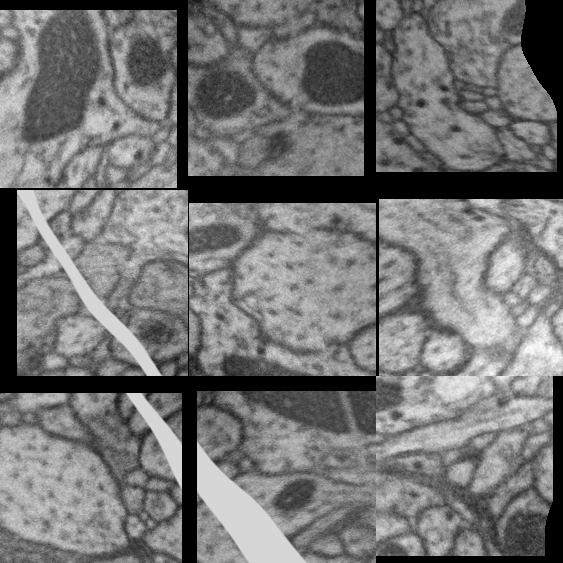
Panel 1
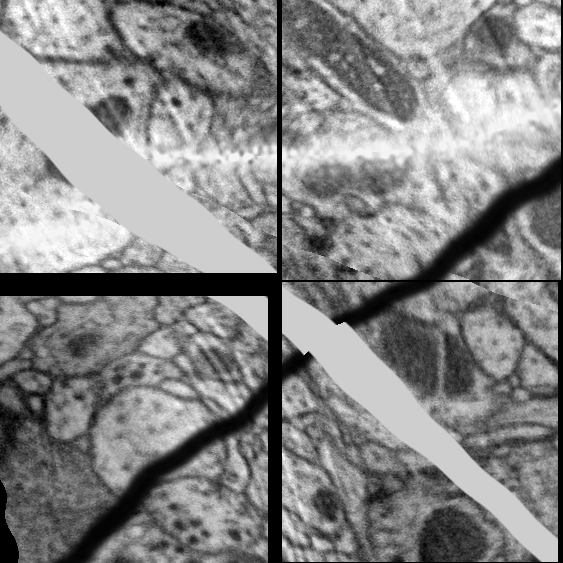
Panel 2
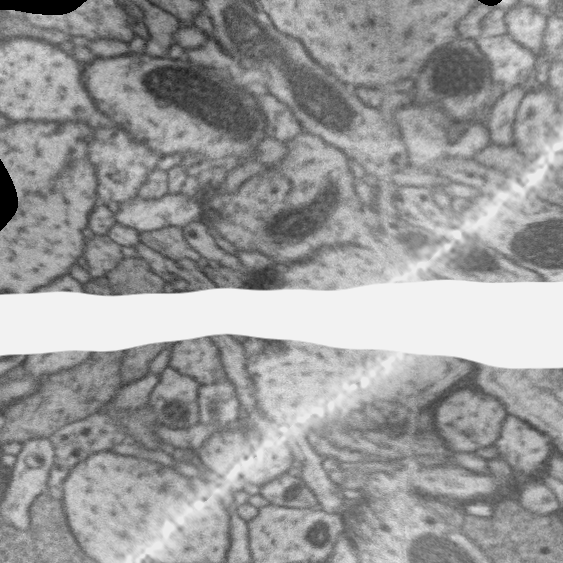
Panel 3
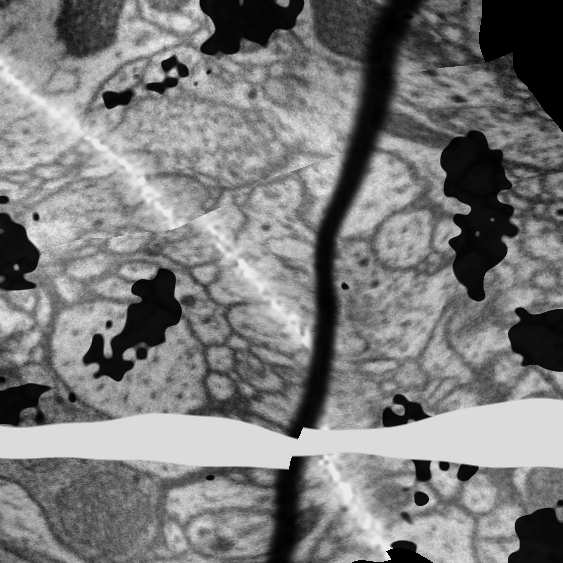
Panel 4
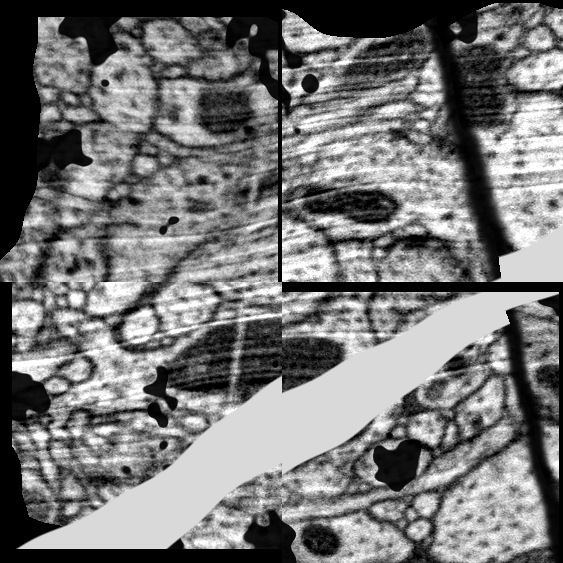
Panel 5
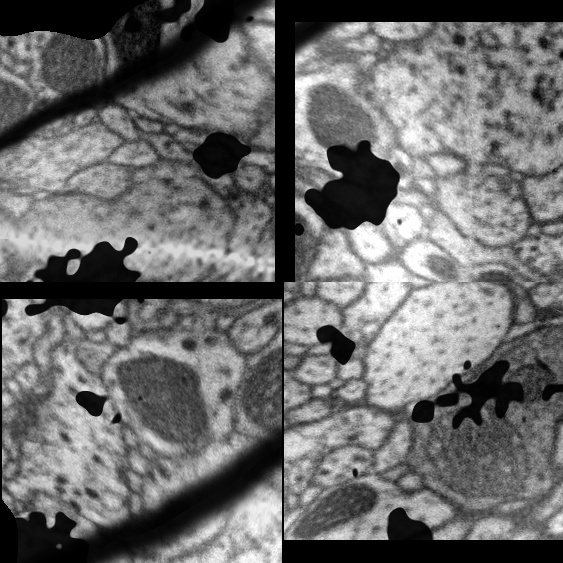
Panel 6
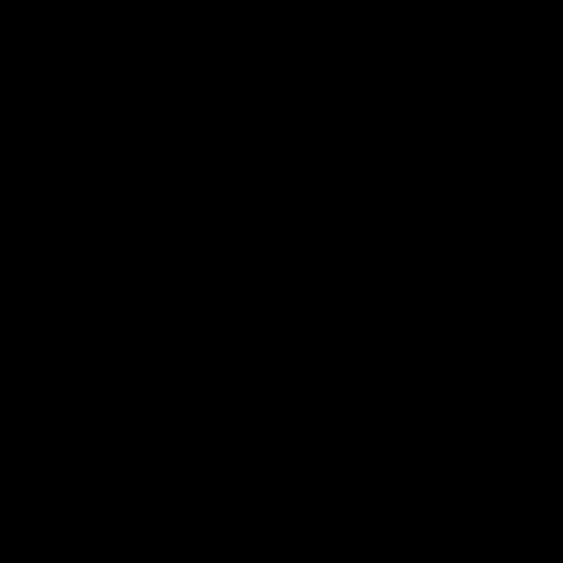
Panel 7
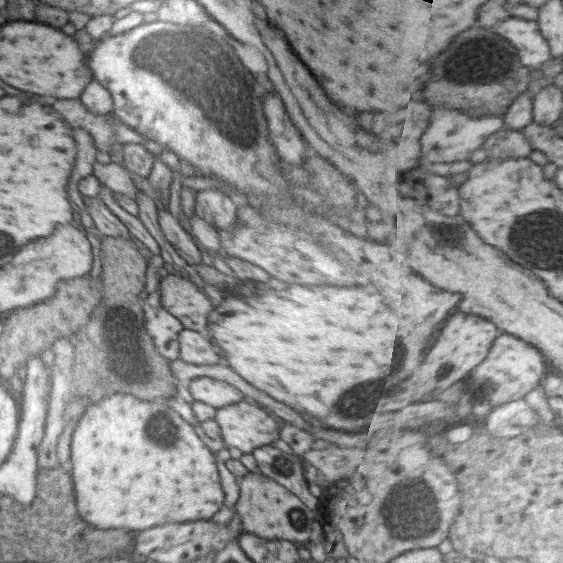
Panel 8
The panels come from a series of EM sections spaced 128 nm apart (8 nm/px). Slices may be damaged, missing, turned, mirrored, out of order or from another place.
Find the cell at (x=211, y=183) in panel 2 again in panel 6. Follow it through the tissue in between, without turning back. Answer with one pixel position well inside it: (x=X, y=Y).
(x=119, y=121)

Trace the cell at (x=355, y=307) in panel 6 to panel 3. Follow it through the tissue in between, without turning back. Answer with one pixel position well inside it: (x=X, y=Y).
(x=174, y=398)

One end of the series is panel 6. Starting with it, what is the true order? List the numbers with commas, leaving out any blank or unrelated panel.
6, 4, 1, 5, 2, 3, 8

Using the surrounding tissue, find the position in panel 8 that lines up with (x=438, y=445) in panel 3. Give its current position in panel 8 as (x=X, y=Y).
(x=435, y=381)

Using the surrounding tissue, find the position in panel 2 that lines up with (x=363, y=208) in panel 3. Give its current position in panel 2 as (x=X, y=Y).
(x=434, y=181)

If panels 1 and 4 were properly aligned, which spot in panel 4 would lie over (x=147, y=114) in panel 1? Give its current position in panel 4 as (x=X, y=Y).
(x=176, y=25)

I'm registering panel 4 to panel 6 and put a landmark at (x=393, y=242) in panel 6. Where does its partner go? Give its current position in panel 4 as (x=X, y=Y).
(x=445, y=481)

